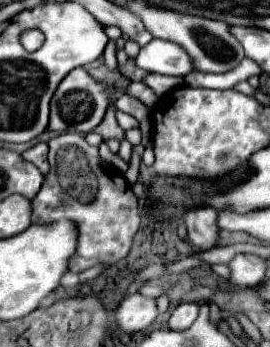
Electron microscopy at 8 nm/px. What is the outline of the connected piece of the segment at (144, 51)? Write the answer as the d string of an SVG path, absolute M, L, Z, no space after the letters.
M154 38L148 46L140 48L134 62L146 72L166 76L186 76L192 72L192 62L188 60L188 54L178 44L160 38Z

